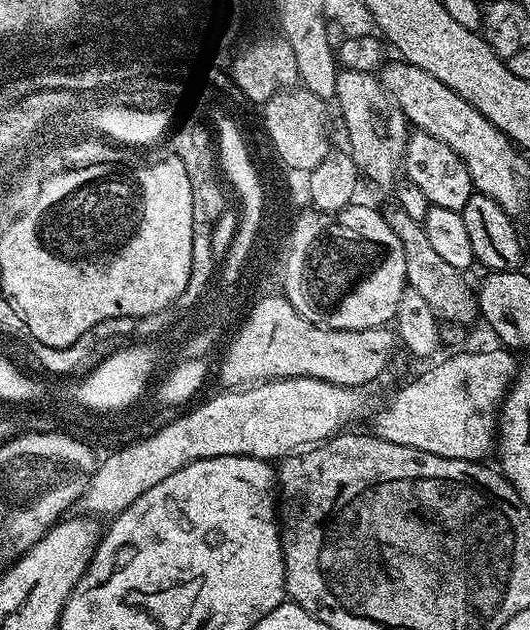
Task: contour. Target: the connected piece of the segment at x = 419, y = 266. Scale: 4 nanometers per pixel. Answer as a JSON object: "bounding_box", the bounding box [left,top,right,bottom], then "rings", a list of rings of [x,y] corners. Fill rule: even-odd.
{"bounding_box":[386,206,478,324],"rings":[[[399,206],[393,207],[393,212],[389,211],[386,219],[390,230],[398,234],[398,242],[402,242],[402,250],[406,250],[408,287],[418,290],[418,294],[422,294],[422,298],[430,302],[430,306],[441,321],[450,320],[460,324],[468,324],[472,319],[475,321],[478,316],[475,291],[471,287],[468,289],[467,282],[460,277],[463,275],[457,268],[447,264],[442,254],[437,254],[434,245],[430,243],[430,238],[426,238],[423,223],[410,218]]]}

